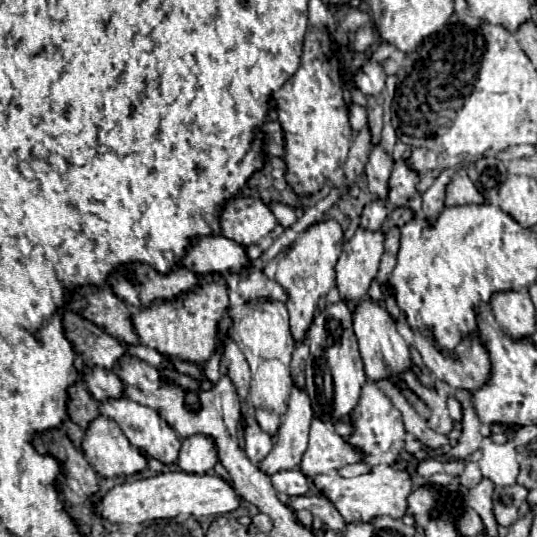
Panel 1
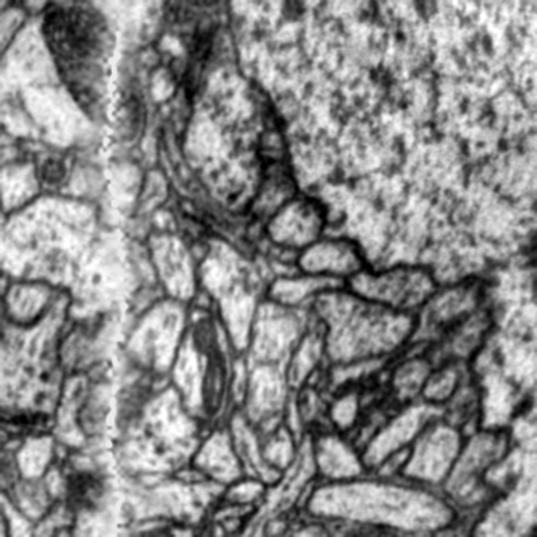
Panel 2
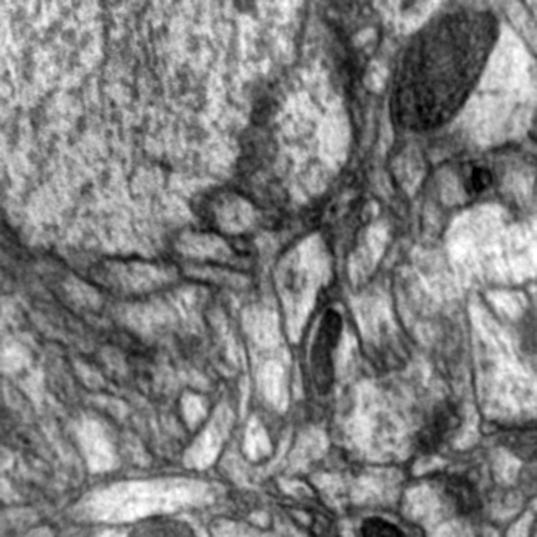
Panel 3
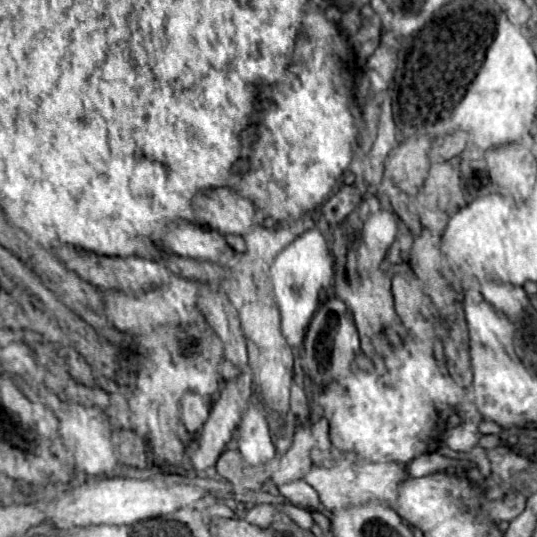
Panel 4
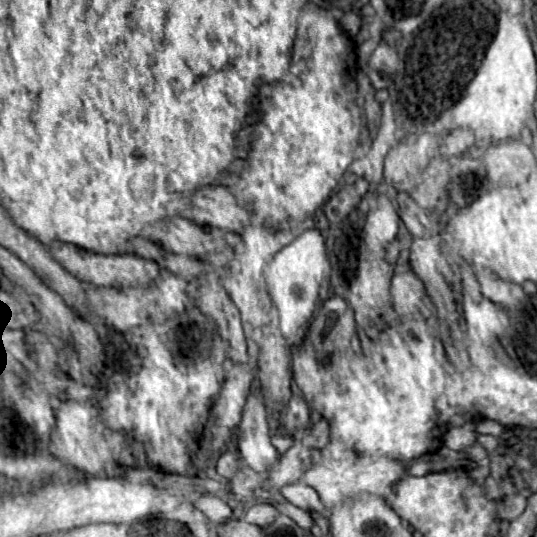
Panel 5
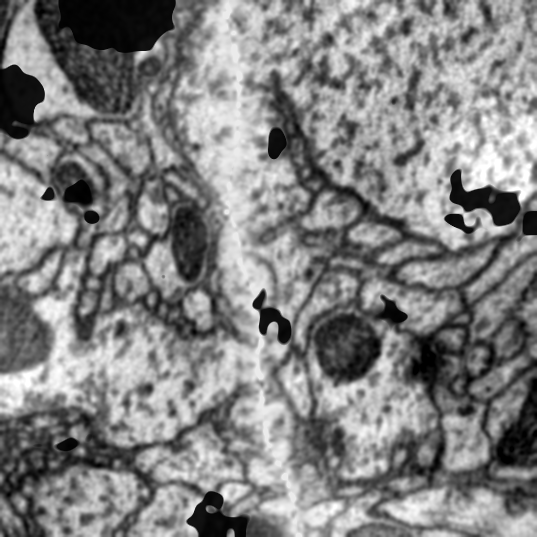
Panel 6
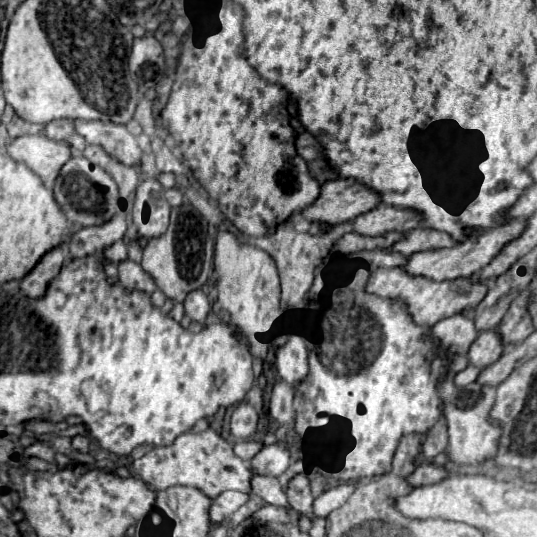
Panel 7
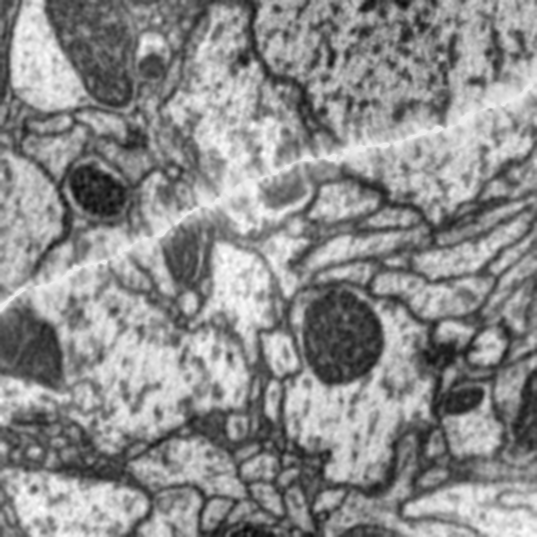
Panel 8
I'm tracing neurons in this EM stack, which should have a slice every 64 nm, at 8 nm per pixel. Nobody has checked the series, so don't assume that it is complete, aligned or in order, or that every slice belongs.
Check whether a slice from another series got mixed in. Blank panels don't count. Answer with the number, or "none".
none

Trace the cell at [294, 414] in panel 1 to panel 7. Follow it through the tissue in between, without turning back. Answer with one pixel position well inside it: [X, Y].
[298, 495]

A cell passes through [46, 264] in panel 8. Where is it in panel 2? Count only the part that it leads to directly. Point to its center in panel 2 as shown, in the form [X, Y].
[24, 302]

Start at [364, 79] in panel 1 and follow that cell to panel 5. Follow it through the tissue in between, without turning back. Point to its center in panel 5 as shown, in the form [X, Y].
[384, 65]

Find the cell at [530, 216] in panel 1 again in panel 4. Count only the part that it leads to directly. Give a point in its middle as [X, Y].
[514, 169]

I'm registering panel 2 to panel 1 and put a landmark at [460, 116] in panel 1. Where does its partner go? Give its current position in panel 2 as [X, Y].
[77, 109]

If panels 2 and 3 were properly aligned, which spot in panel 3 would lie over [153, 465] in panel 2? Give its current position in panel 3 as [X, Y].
[382, 458]

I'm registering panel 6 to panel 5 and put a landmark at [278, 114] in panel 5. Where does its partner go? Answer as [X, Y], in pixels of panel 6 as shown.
[255, 121]

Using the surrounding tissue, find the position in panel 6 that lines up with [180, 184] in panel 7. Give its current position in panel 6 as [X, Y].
[180, 178]

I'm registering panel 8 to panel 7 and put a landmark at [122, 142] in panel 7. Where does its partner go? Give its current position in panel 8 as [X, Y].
[130, 138]

